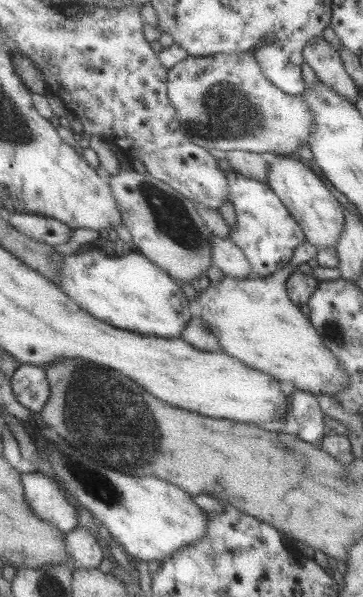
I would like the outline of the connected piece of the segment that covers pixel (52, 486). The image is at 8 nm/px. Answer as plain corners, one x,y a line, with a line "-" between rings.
37,472
22,474
22,483
31,510
39,517
63,533
71,533
77,528
77,509
65,497
65,489
60,483
39,475

